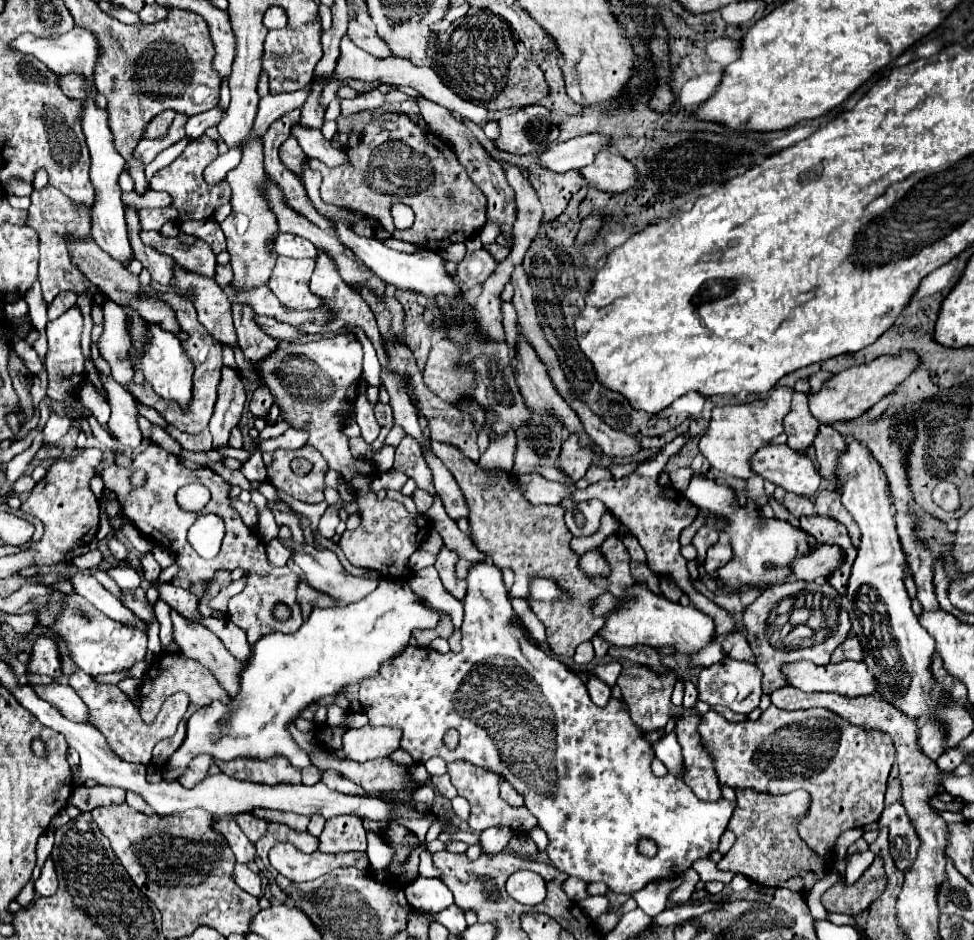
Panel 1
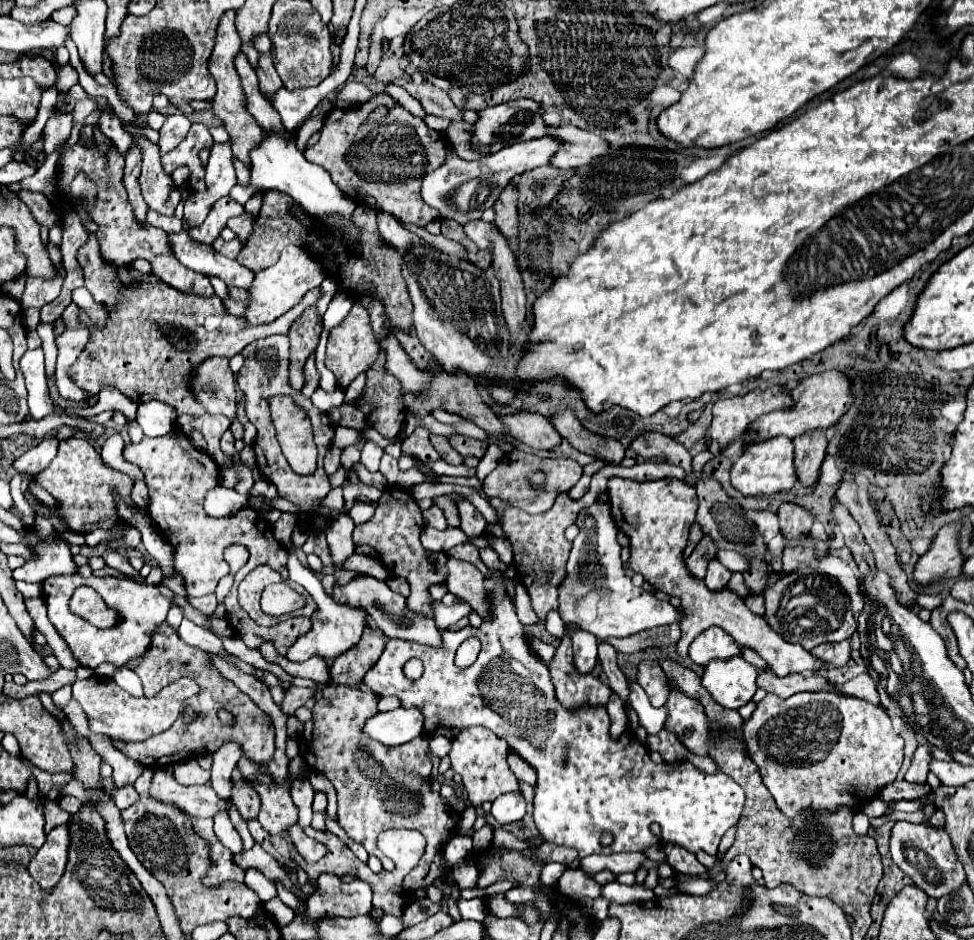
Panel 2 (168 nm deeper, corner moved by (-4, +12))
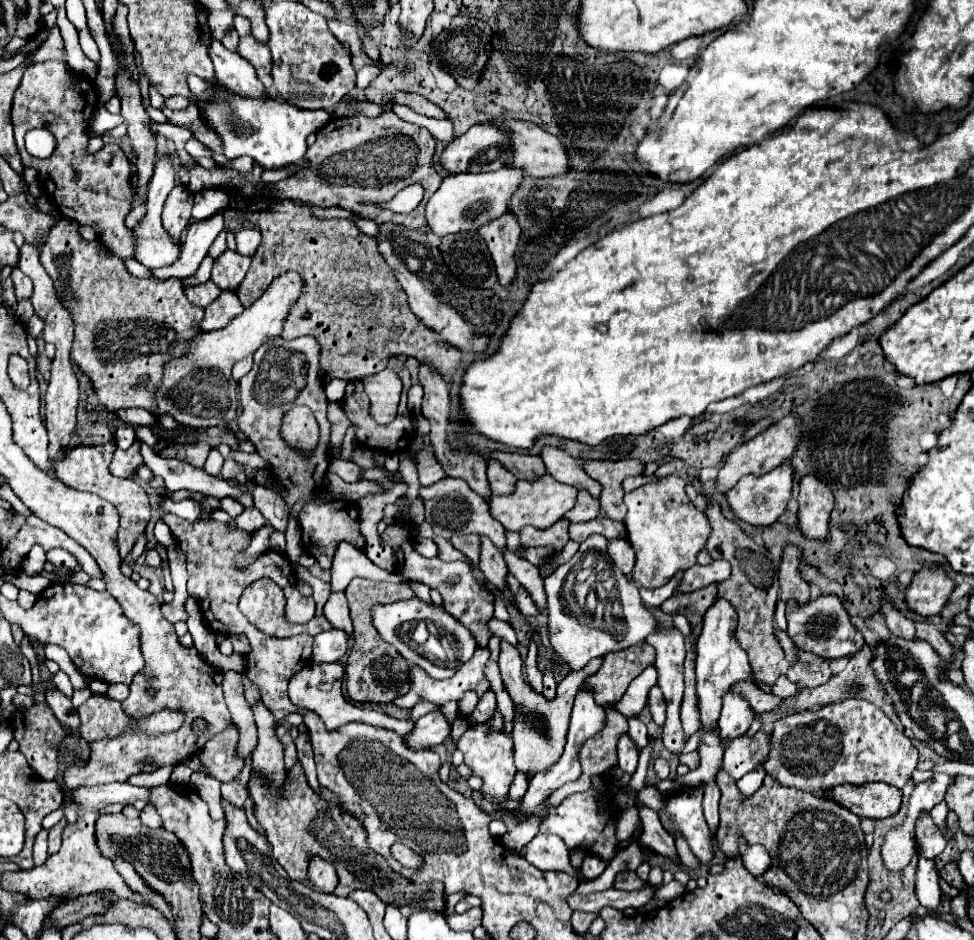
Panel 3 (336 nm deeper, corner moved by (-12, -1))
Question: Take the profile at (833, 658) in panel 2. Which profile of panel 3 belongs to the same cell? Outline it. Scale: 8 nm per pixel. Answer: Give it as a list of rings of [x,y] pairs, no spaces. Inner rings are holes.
[[[812,660],[812,662],[796,662],[786,672],[788,680],[798,682],[806,688],[814,688],[826,684],[832,678],[830,660]]]

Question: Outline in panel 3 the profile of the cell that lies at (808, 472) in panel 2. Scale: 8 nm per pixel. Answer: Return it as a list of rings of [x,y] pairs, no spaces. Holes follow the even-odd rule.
[[[804,476],[800,480],[798,504],[802,532],[808,538],[826,538],[830,530],[830,512],[834,506],[834,494],[830,492],[830,486],[816,476]]]

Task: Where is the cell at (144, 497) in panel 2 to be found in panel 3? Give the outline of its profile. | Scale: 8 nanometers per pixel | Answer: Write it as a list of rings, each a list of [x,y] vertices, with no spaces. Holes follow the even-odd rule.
[[[159,520],[154,527],[154,536],[156,540],[165,548],[174,543],[174,538],[170,528]]]

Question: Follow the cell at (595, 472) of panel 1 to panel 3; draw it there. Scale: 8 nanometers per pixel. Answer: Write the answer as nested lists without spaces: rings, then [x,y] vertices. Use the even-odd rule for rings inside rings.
[[[580,490],[576,506],[566,514],[566,518],[570,518],[570,522],[588,522],[598,516],[598,512],[600,512],[598,508],[600,508],[598,500],[594,500],[594,496],[590,496],[590,492]]]

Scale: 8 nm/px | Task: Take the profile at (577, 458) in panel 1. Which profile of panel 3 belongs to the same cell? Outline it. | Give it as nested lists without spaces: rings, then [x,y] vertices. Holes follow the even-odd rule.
[[[550,474],[540,476],[538,480],[526,482],[518,480],[514,494],[510,496],[492,496],[490,500],[490,514],[506,528],[506,530],[520,530],[522,526],[530,524],[534,528],[550,528],[558,518],[562,518],[568,510],[574,508],[576,504],[578,490],[570,488],[570,484],[556,482]]]

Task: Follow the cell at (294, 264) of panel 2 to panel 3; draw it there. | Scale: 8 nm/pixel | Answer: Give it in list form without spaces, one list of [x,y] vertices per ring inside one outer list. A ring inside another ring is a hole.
[[[284,272],[272,280],[270,288],[226,328],[198,336],[194,344],[180,356],[164,366],[162,386],[158,396],[158,416],[170,414],[180,424],[192,428],[212,428],[230,424],[238,414],[238,382],[232,378],[232,366],[246,356],[252,356],[266,340],[282,334],[282,324],[290,316],[294,300],[302,294],[302,278],[298,272]]]

